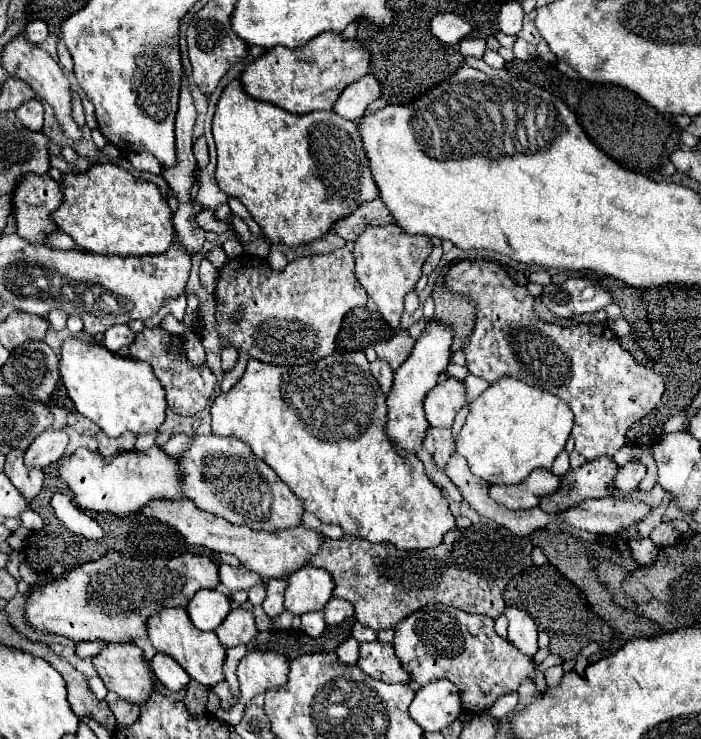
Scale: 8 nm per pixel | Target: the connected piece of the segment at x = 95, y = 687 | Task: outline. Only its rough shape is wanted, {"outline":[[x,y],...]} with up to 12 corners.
{"outline":[[99,676],[90,678],[90,689],[104,700],[108,690]]}

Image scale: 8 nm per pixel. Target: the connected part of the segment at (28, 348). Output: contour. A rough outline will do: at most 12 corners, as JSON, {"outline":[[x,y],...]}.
{"outline":[[47,343],[11,353],[3,375],[19,395],[45,403],[59,383]]}

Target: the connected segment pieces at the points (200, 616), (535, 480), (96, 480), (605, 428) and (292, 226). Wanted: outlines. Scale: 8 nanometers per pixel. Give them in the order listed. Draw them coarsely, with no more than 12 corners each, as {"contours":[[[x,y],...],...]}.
{"contours":[[[201,589],[187,605],[193,625],[215,631],[231,611],[219,589]],[[535,469],[519,485],[493,485],[491,499],[507,509],[537,507],[561,477]],[[161,447],[77,449],[59,477],[81,509],[130,515],[183,499]],[[499,263],[443,285],[477,309],[467,369],[567,401],[587,461],[659,407],[603,325],[559,327]],[[217,103],[217,183],[271,243],[379,197],[357,123]]]}

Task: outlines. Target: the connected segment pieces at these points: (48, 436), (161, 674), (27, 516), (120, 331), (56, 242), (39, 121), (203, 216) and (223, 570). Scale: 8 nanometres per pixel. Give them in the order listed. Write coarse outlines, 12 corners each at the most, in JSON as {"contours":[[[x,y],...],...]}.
{"contours":[[[49,429],[23,455],[25,465],[49,467],[61,459],[69,435]],[[165,653],[151,659],[161,685],[181,691],[191,681],[187,671]],[[31,507],[23,511],[21,521],[27,529],[37,531],[43,519]],[[115,325],[105,331],[103,345],[119,351],[131,345],[135,333],[127,325]],[[55,231],[47,238],[48,245],[63,250],[82,249],[73,239]],[[37,99],[15,111],[23,127],[41,131],[43,107]],[[211,209],[195,215],[203,231],[223,233],[229,229],[227,223],[215,219]],[[219,565],[221,583],[233,591],[249,591],[263,583],[243,565]]]}

